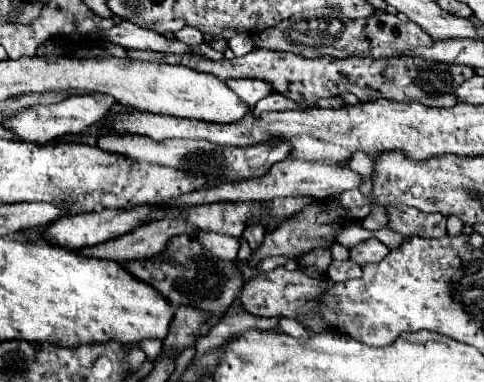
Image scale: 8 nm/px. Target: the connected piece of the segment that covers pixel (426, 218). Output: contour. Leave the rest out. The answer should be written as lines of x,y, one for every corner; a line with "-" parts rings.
388,209
388,227
404,237
420,235
420,237
442,237
446,235
446,217
438,213
422,213
416,209

